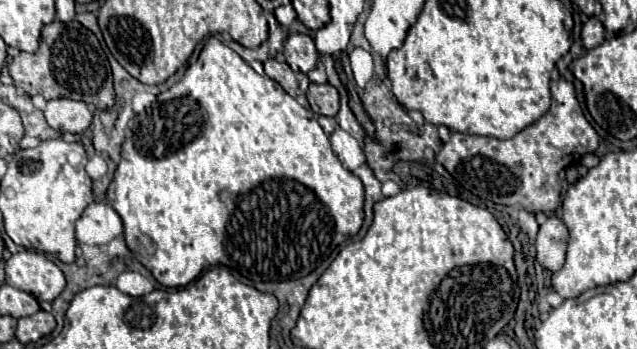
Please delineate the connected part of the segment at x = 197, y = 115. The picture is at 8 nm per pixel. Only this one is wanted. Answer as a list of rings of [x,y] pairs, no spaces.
[[[209,37],[199,59],[193,65],[189,65],[183,79],[169,89],[169,95],[171,95],[169,101],[163,101],[163,103],[157,101],[149,109],[145,109],[145,117],[141,115],[141,119],[137,121],[137,127],[133,129],[133,135],[125,139],[121,163],[117,165],[115,177],[107,189],[109,205],[123,219],[127,247],[131,249],[133,257],[139,263],[143,263],[163,287],[183,287],[194,281],[211,265],[227,267],[233,273],[233,277],[237,281],[243,281],[245,285],[253,285],[257,277],[263,277],[265,281],[301,279],[309,275],[313,269],[317,269],[337,247],[341,247],[341,243],[345,243],[345,239],[349,241],[351,237],[357,235],[365,217],[363,183],[359,181],[359,177],[355,177],[349,169],[341,165],[341,161],[331,149],[329,137],[323,133],[313,111],[297,103],[297,99],[293,99],[277,81],[255,73],[253,67],[249,67],[233,49],[223,45],[219,39]]]

